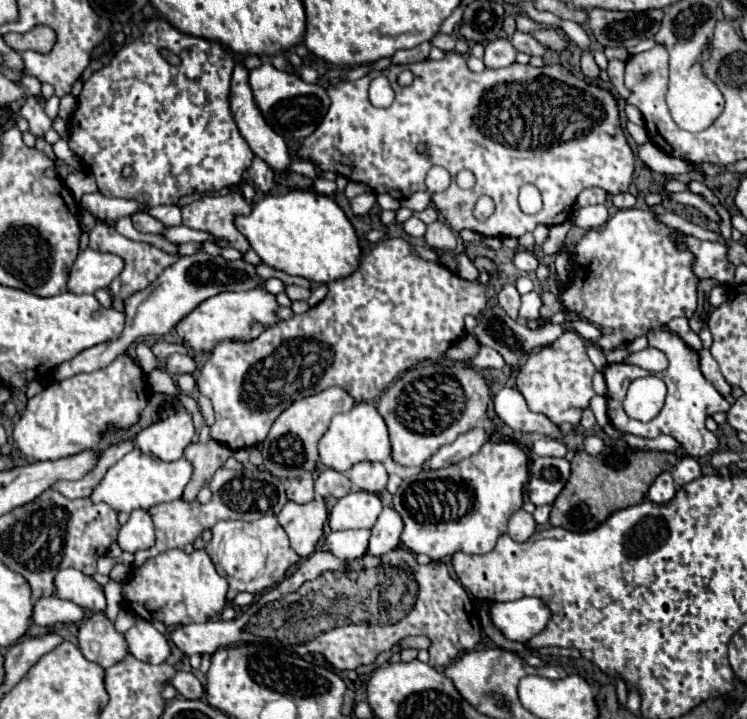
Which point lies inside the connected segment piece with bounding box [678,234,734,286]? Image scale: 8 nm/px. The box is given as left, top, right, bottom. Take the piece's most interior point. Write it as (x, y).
(711, 261)

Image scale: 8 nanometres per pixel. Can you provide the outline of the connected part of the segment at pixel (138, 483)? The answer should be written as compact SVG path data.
M134 448L124 458L120 458L112 468L108 468L100 484L94 488L90 500L94 504L106 502L116 512L122 512L122 510L132 512L138 508L148 510L150 506L156 506L160 502L178 500L190 476L192 476L192 464L188 464L188 460L180 458L176 462L162 462L158 456L144 454L138 448Z

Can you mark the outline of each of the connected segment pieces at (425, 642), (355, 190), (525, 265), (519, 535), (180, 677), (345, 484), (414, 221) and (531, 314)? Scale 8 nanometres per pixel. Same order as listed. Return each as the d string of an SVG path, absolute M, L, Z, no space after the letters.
M414 636L414 638L406 638L400 642L400 648L416 648L416 650L428 650L430 640L426 636Z
M348 182L348 186L346 186L346 198L348 200L352 200L356 194L370 194L372 192L372 188L370 186L366 186L366 184L356 184L356 182Z
M516 252L514 254L514 258L512 258L512 262L514 262L514 266L520 270L520 272L532 272L532 270L536 270L538 268L538 260L536 260L536 256L532 254L532 252Z
M518 510L508 522L508 534L516 542L528 540L534 534L534 530L536 530L536 520L526 510Z
M178 670L170 682L176 686L178 694L182 694L188 700L200 700L204 696L204 686L200 684L200 680L192 672Z
M332 468L324 470L318 476L314 488L316 488L316 494L320 494L322 498L342 498L348 492L352 492L350 480L342 472L336 472Z
M412 216L410 220L404 222L404 230L406 230L406 234L410 234L412 238L422 238L424 232L426 232L426 224L424 224L420 218Z
M530 292L530 294L524 294L522 298L522 304L520 304L520 312L518 312L518 318L522 320L538 320L540 318L540 296L536 292Z

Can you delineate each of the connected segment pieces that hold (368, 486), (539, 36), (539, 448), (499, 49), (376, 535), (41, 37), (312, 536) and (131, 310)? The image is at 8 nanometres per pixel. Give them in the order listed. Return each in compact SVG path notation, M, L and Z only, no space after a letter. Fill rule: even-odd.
M360 462L350 468L348 478L352 480L354 488L378 494L386 488L388 472L380 462Z
M542 28L542 30L534 32L534 38L540 44L544 44L544 46L556 50L556 52L566 50L566 38L564 38L564 34L558 28Z
M538 438L532 446L532 452L536 456L566 456L566 446L560 440L554 438Z
M498 38L486 44L484 64L486 68L506 68L516 60L516 48L508 38Z
M384 508L382 514L378 516L378 522L372 528L368 552L370 556L382 556L390 550L394 550L400 544L400 534L402 534L402 518L394 508Z
M36 26L34 30L26 32L26 34L6 34L2 38L16 52L34 50L40 54L48 54L52 50L52 44L56 42L56 34L48 26Z
M316 498L308 504L288 502L276 518L290 538L290 548L300 558L306 558L314 552L316 542L322 536L322 528L328 520L328 512L324 500Z
M196 252L192 256L180 256L172 266L164 268L164 272L152 284L148 284L148 288L134 292L132 296L128 296L128 300L124 300L126 326L116 340L96 344L80 352L72 360L62 362L54 370L54 378L66 380L80 372L100 370L108 366L112 360L116 360L116 356L124 354L126 348L140 336L166 336L188 312L192 312L192 308L196 308L204 300L226 290L252 290L260 284L262 282L256 276L256 268L252 264L246 264L242 258L236 262L230 262L230 260L224 260L222 256L210 256L204 252Z

